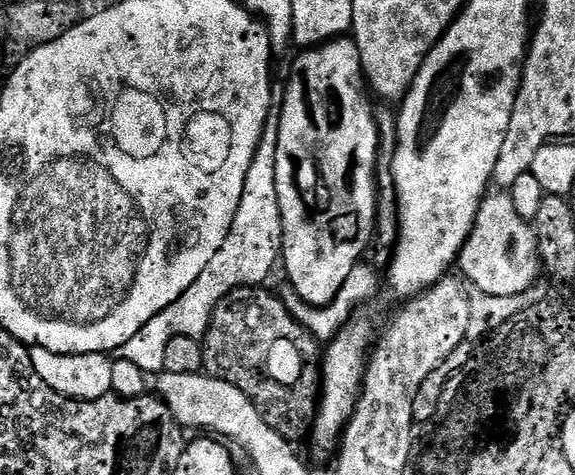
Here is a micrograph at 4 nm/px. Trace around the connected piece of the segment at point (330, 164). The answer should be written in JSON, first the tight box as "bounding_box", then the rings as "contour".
{"bounding_box":[276,37,380,306],"contour":[[[351,37],[334,38],[322,46],[313,46],[300,52],[296,63],[292,66],[292,79],[287,79],[286,100],[280,109],[280,127],[278,128],[278,152],[276,153],[276,187],[278,188],[278,204],[282,212],[282,232],[284,245],[282,247],[282,270],[288,273],[292,281],[291,289],[302,301],[312,306],[329,306],[338,296],[342,284],[346,284],[346,276],[354,272],[354,268],[365,257],[376,230],[376,204],[378,201],[378,187],[376,185],[376,171],[378,169],[378,155],[380,154],[380,127],[377,115],[372,115],[372,106],[368,103],[369,91],[366,89],[364,69],[360,63],[360,53],[355,41]]]}

